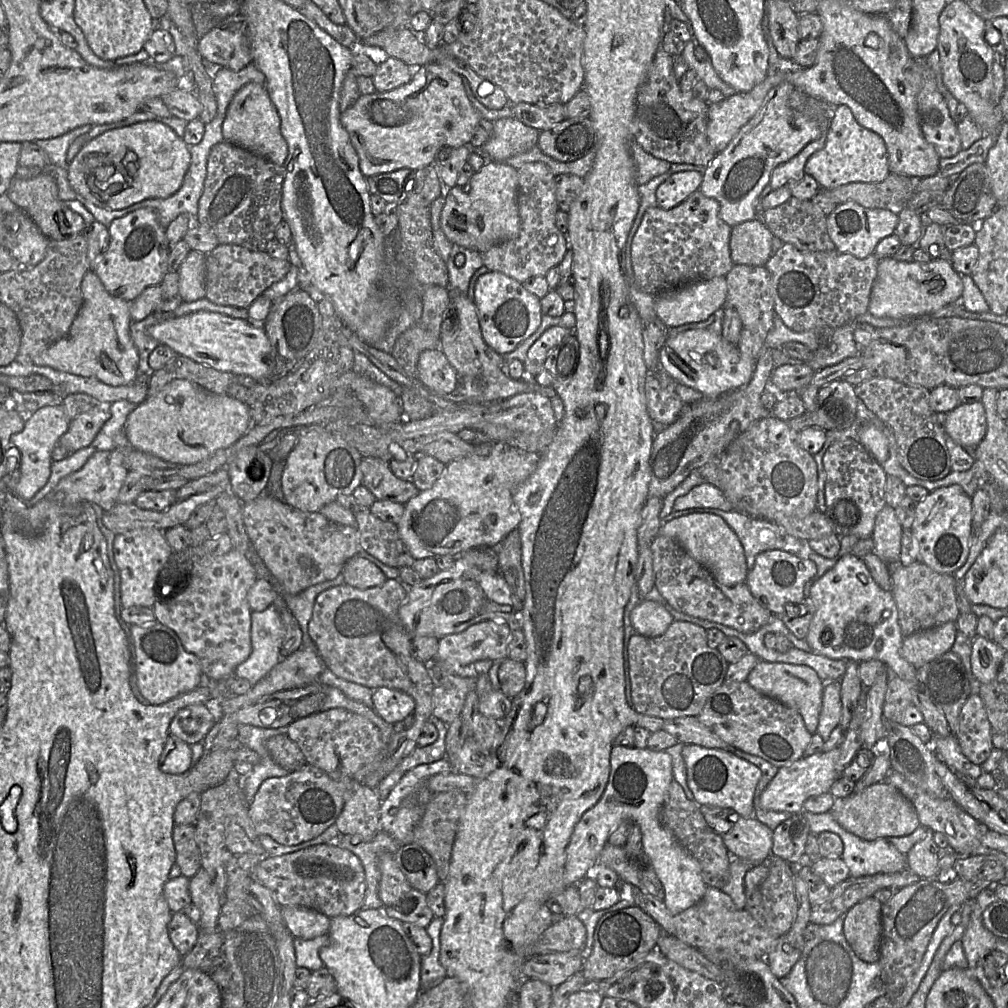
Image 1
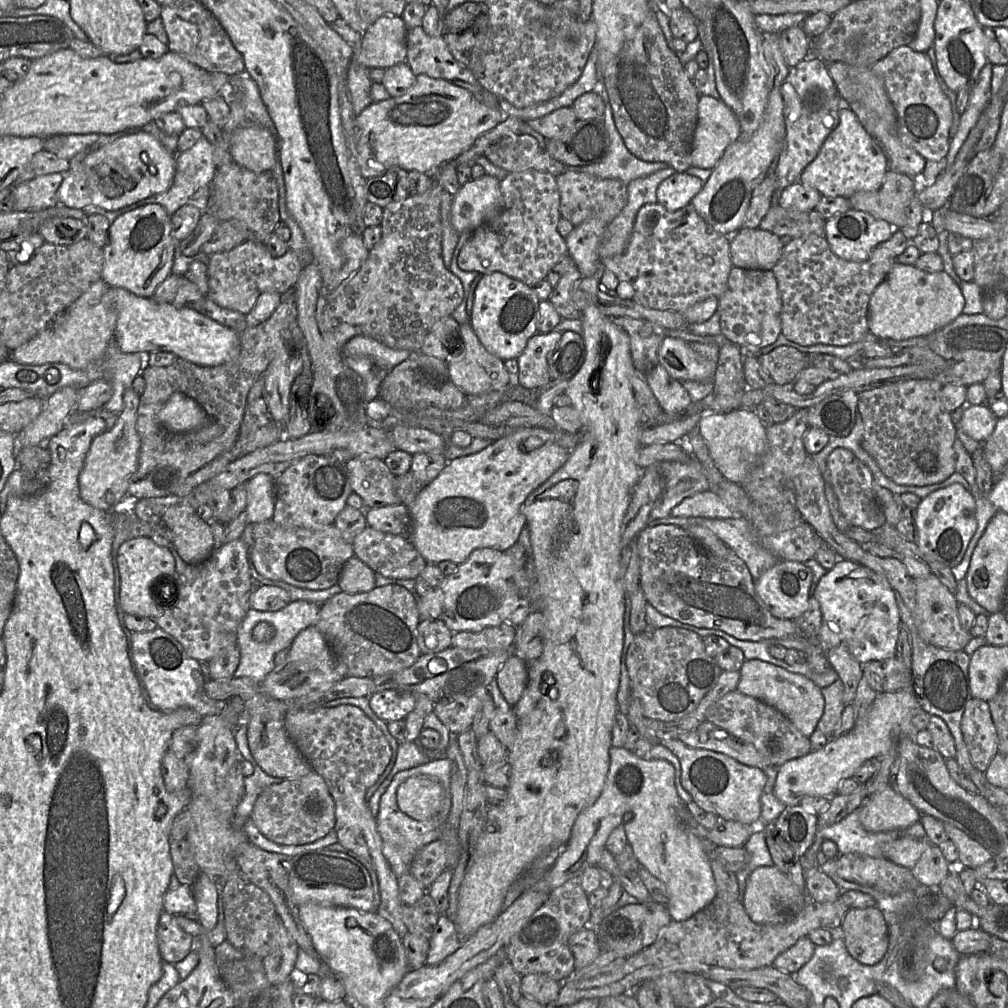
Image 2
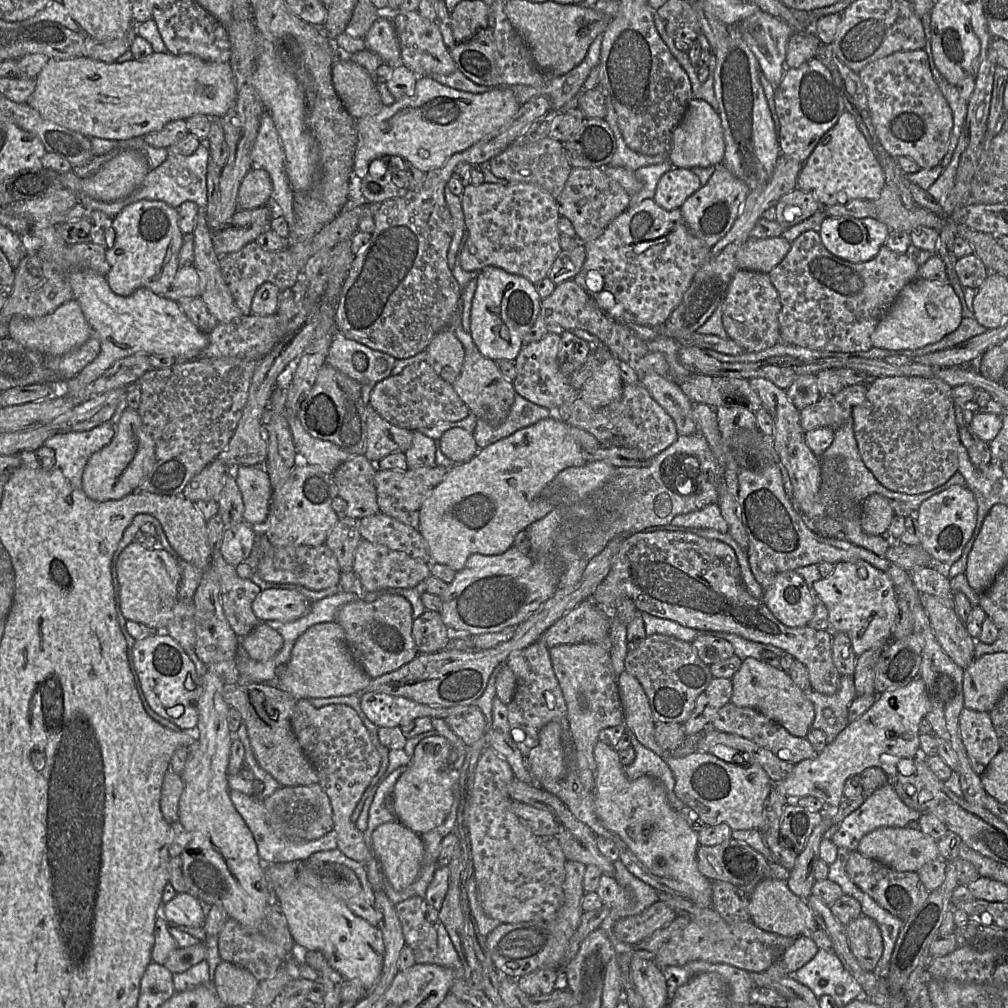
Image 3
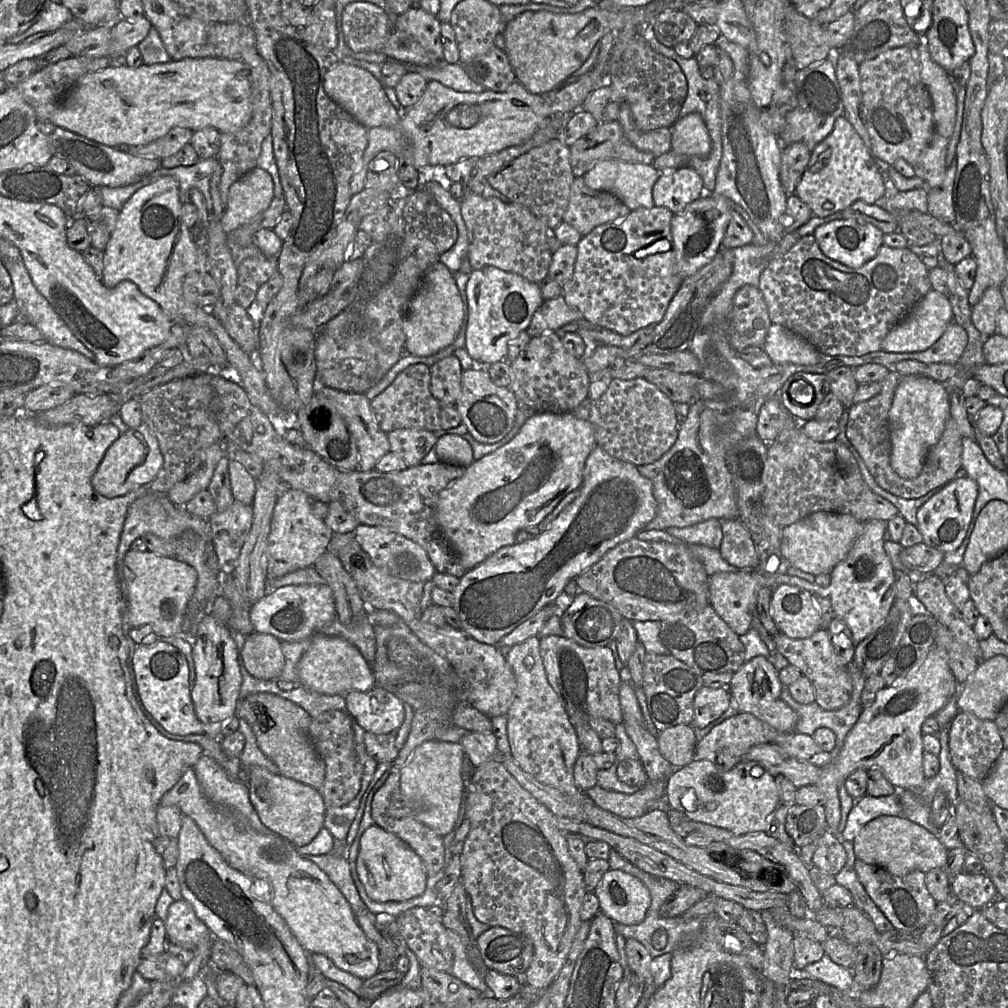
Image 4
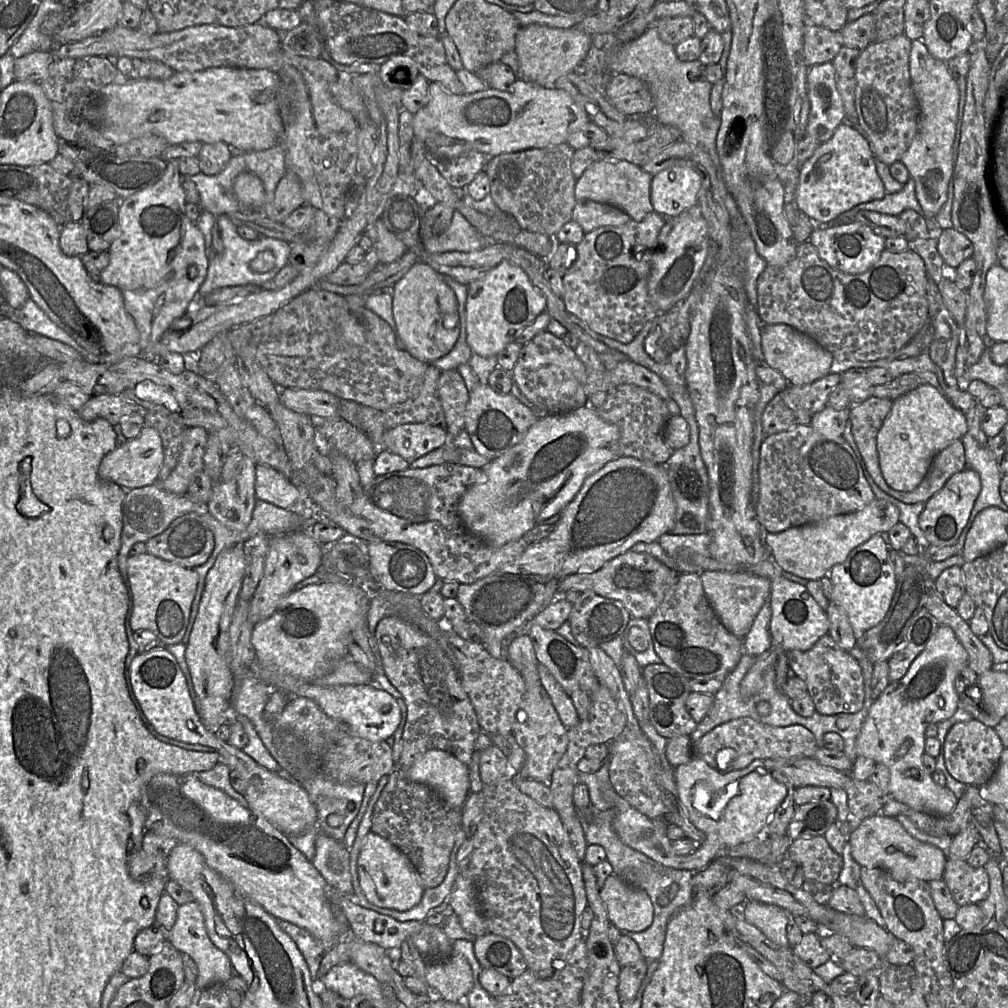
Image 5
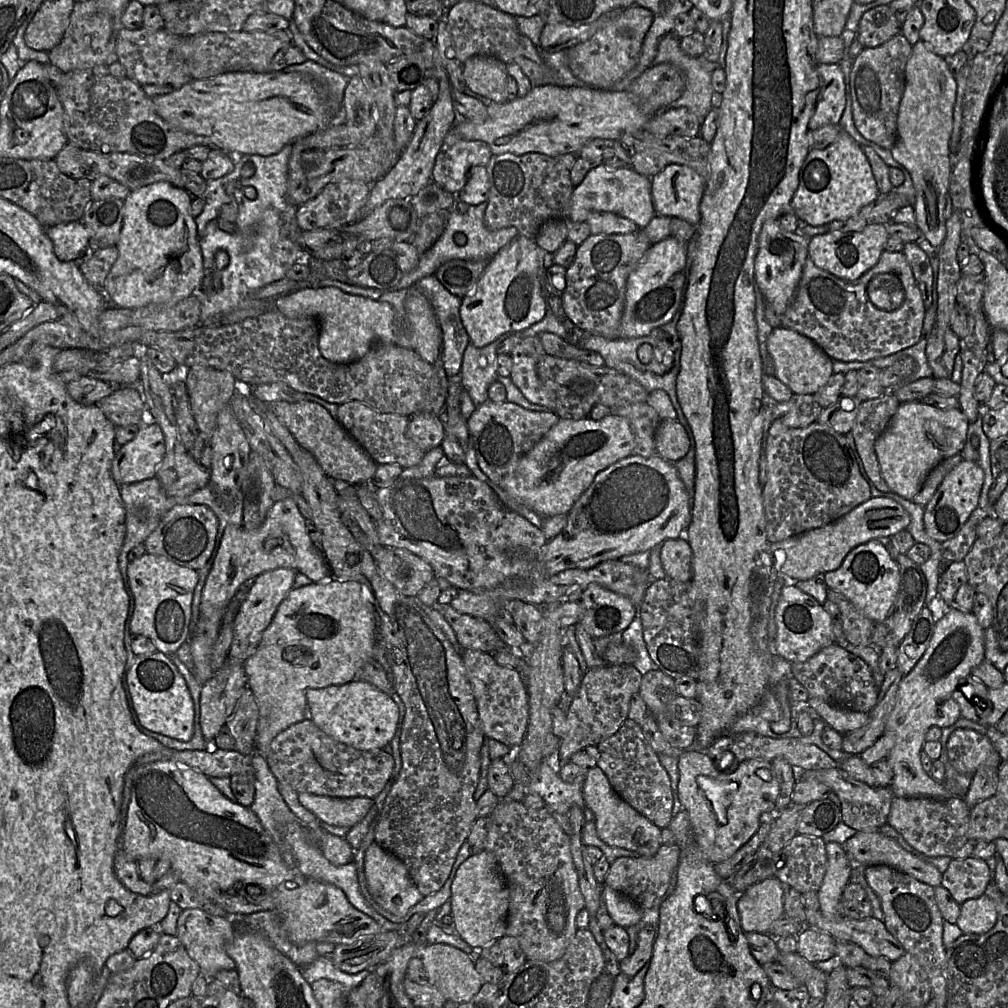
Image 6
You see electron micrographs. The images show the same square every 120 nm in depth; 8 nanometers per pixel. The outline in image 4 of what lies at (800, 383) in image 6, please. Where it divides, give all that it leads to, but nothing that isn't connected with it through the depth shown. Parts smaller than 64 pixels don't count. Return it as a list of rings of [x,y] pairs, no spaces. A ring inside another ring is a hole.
[[[777,323],[771,324],[762,348],[774,364],[814,365],[821,354],[810,342]]]

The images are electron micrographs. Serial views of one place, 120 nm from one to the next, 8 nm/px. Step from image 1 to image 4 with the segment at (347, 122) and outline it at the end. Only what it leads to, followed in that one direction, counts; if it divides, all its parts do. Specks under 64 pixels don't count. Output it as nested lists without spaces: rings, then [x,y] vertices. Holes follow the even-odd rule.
[[[518,80],[505,92],[484,90],[481,93],[457,92],[437,81],[430,81],[420,100],[401,111],[396,126],[368,129],[368,144],[350,181],[350,192],[353,196],[365,189],[369,164],[381,151],[389,151],[396,158],[409,158],[422,174],[431,177],[461,160],[479,159],[524,143],[549,117],[542,95],[529,93]]]

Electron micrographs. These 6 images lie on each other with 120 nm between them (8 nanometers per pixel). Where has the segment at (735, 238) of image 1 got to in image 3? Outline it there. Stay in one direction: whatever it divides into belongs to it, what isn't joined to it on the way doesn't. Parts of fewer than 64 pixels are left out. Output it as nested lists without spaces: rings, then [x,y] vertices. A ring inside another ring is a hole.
[[[782,236],[748,239],[737,251],[738,269],[769,273],[787,255],[791,242]]]

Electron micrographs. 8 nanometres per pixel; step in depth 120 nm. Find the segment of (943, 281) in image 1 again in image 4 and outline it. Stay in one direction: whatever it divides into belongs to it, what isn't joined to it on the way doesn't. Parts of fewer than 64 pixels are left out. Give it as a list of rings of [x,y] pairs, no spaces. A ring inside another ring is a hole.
[[[931,289],[907,316],[889,331],[882,342],[882,350],[892,353],[924,351],[940,339],[951,322],[953,310],[948,297]]]

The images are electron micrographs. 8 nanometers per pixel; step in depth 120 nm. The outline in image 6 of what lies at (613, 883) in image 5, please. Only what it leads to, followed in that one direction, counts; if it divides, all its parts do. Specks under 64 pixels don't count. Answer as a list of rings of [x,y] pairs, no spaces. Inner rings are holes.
[[[604,885],[603,900],[614,923],[623,928],[637,924],[642,918],[640,907],[628,897]]]

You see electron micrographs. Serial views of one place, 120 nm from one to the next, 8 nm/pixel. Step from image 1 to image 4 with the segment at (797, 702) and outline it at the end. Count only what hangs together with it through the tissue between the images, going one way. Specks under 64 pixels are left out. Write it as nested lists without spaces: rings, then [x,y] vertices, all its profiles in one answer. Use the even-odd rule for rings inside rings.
[[[756,656],[745,662],[743,666],[733,674],[729,683],[729,692],[737,704],[740,713],[750,713],[761,721],[781,733],[796,732],[798,721],[797,713],[791,709],[782,699],[783,685],[779,679],[779,671],[763,656]]]

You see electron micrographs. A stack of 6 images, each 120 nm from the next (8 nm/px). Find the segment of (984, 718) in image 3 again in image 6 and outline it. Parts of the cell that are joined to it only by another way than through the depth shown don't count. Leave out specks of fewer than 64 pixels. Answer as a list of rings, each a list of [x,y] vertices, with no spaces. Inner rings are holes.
[[[967,728],[952,732],[947,742],[947,755],[956,771],[971,775],[983,764],[999,767],[1002,762],[987,735]]]

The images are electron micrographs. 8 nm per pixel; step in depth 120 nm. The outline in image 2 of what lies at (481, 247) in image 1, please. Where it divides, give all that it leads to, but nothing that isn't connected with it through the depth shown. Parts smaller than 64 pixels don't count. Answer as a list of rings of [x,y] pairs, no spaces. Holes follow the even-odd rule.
[[[484,174],[460,185],[451,208],[451,224],[459,233],[472,233],[500,210],[500,180]]]

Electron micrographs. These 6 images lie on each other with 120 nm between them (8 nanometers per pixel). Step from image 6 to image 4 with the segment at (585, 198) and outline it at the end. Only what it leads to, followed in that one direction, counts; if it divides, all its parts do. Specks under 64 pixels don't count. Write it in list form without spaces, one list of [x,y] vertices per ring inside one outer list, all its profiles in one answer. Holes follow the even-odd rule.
[[[602,160],[582,177],[586,186],[615,195],[633,211],[654,206],[652,189],[659,175],[651,164]]]

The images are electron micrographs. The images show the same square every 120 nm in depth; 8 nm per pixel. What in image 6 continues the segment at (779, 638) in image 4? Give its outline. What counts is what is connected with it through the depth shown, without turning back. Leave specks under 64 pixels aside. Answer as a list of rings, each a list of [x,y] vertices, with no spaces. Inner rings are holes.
[[[836,643],[823,648],[804,662],[791,663],[791,674],[805,687],[809,698],[819,698],[834,707],[869,713],[878,700],[879,689],[869,666]]]

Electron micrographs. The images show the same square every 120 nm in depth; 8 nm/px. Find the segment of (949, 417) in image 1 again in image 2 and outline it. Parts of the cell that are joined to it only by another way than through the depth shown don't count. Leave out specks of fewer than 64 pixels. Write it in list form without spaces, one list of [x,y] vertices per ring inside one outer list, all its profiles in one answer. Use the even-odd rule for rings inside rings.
[[[987,404],[966,405],[958,423],[960,428],[973,440],[984,443],[992,435],[998,418]]]

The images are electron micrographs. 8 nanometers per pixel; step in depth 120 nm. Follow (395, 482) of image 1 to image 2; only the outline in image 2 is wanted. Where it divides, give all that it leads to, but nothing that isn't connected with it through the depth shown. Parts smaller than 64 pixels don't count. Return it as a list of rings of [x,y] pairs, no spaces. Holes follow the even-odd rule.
[[[357,456],[347,462],[347,469],[352,492],[361,497],[366,510],[400,504],[394,490],[395,475],[381,459]]]

